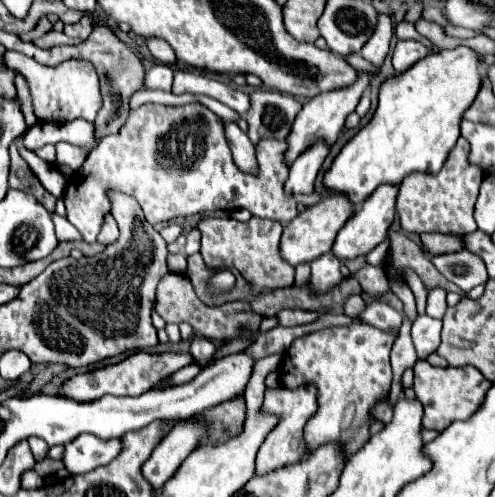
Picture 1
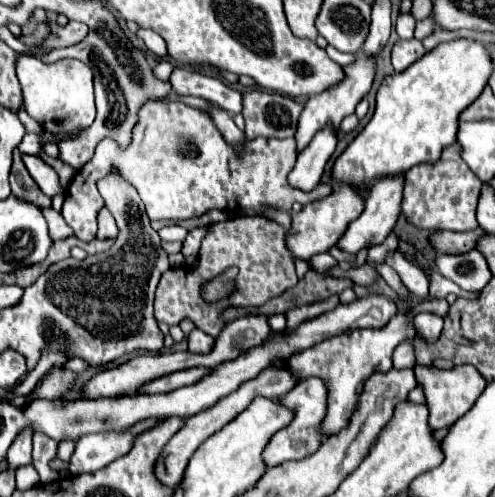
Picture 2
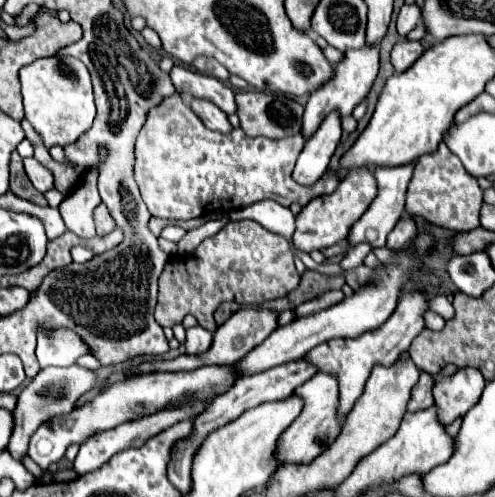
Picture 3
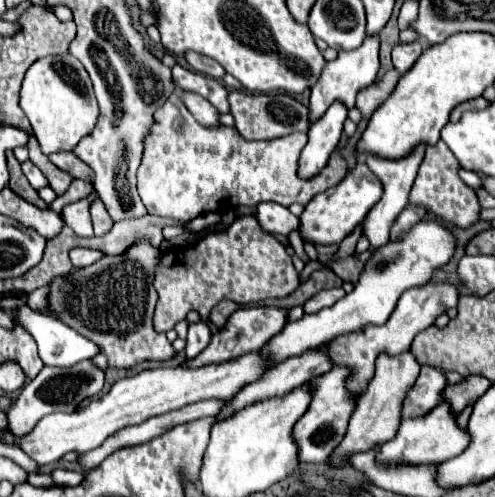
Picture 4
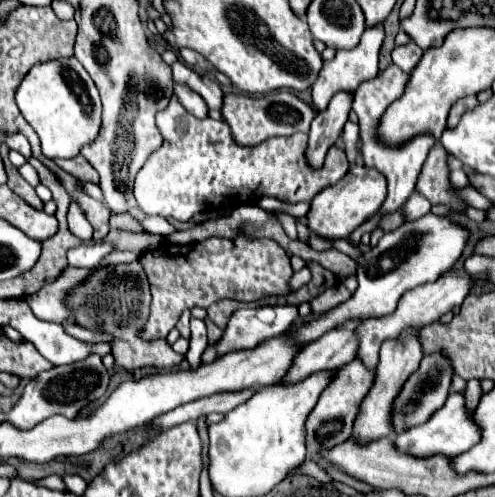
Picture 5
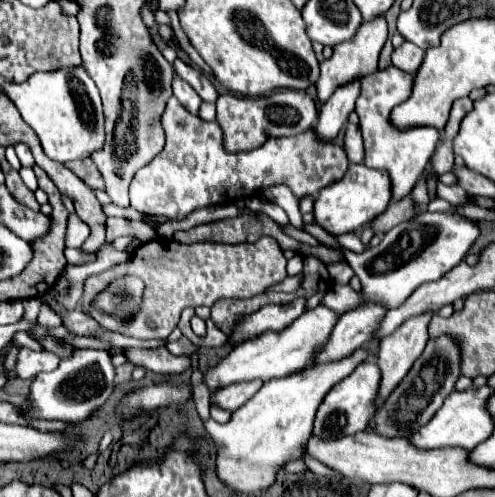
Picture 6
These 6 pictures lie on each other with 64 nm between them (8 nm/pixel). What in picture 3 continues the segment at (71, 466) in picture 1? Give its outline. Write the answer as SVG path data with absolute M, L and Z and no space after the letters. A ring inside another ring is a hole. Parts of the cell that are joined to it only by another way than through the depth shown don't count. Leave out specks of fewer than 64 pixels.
M194 402L192 406L182 406L182 408L174 408L174 410L168 410L168 412L158 412L158 414L152 414L152 416L146 416L146 418L140 418L136 422L126 422L126 424L120 424L108 432L102 432L100 436L88 440L86 444L80 446L80 452L74 460L74 470L78 474L86 474L86 472L92 472L96 468L100 468L104 462L108 462L116 452L120 450L126 450L126 448L138 448L140 444L144 444L144 440L148 440L150 436L156 436L156 432L162 432L164 428L170 428L172 424L180 422L180 420L194 420L196 416L200 416L200 412L206 412L208 404L206 402Z

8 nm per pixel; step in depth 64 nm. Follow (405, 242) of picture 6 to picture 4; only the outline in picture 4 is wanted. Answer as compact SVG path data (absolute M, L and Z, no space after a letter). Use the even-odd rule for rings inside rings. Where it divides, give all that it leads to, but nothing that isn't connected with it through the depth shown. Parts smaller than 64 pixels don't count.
M424 218L414 224L402 238L390 240L384 248L376 248L370 260L360 272L356 288L338 300L332 308L324 308L318 314L306 314L296 322L288 322L280 334L276 334L262 352L276 362L284 362L290 356L298 356L310 348L316 348L336 336L360 330L366 324L384 324L396 308L398 298L404 290L414 286L424 286L430 282L434 270L446 266L456 250L456 236L446 230L434 218Z

